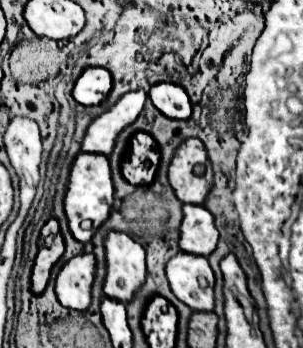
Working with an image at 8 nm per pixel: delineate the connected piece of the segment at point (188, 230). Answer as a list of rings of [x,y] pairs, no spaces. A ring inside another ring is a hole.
[[[183,205],[181,249],[195,255],[211,255],[217,249],[219,229],[203,205]]]

